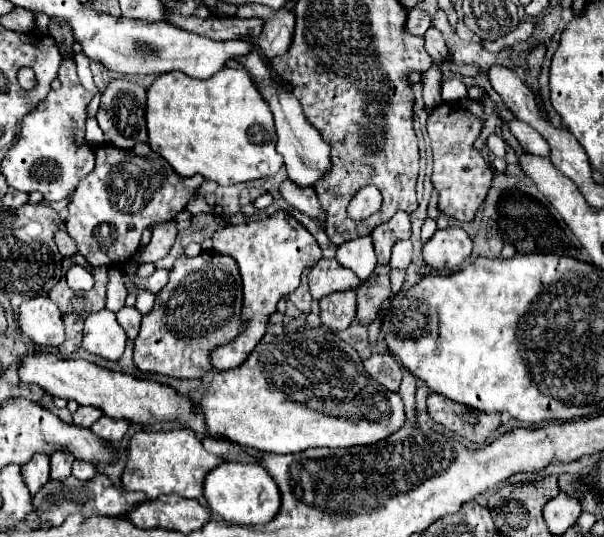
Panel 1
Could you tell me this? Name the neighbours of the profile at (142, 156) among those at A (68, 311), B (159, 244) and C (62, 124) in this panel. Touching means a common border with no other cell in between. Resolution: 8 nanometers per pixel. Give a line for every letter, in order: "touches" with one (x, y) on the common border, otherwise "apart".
A: touches (89, 261)
B: touches (164, 221)
C: touches (87, 175)

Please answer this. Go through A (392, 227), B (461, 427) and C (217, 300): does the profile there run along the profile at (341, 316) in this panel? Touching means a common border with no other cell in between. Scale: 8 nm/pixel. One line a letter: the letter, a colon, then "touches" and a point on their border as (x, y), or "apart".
A: apart
B: apart
C: apart

